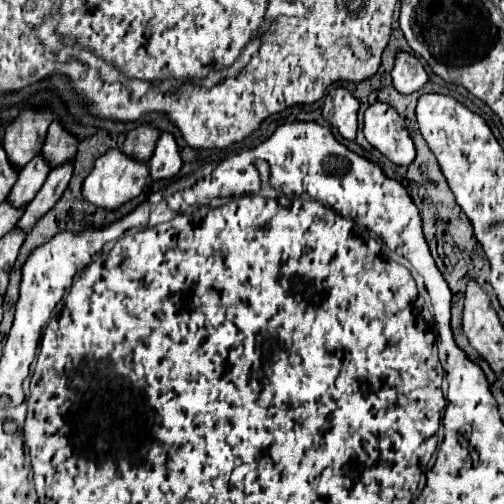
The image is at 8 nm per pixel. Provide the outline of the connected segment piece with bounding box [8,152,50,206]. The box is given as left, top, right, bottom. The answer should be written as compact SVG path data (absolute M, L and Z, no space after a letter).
M38 152L38 156L34 156L34 160L30 160L30 164L26 164L20 174L18 174L18 182L14 184L8 200L16 206L24 206L28 204L38 190L42 188L42 184L46 182L46 176L50 172L50 164L46 162L44 154Z

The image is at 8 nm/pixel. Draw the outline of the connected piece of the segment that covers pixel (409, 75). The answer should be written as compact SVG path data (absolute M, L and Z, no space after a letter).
M398 52L392 68L392 84L402 94L410 94L414 90L420 90L428 80L428 74L422 66L422 62L408 52Z

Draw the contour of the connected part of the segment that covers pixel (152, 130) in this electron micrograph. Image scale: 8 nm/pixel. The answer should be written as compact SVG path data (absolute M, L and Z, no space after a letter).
M152 124L136 126L126 134L124 152L130 156L136 156L138 160L150 160L158 136L160 136L160 130Z

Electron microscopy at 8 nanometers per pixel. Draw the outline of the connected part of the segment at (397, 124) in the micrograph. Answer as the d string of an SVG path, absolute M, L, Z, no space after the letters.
M374 102L364 112L364 136L394 164L408 166L416 156L404 120L384 102Z

